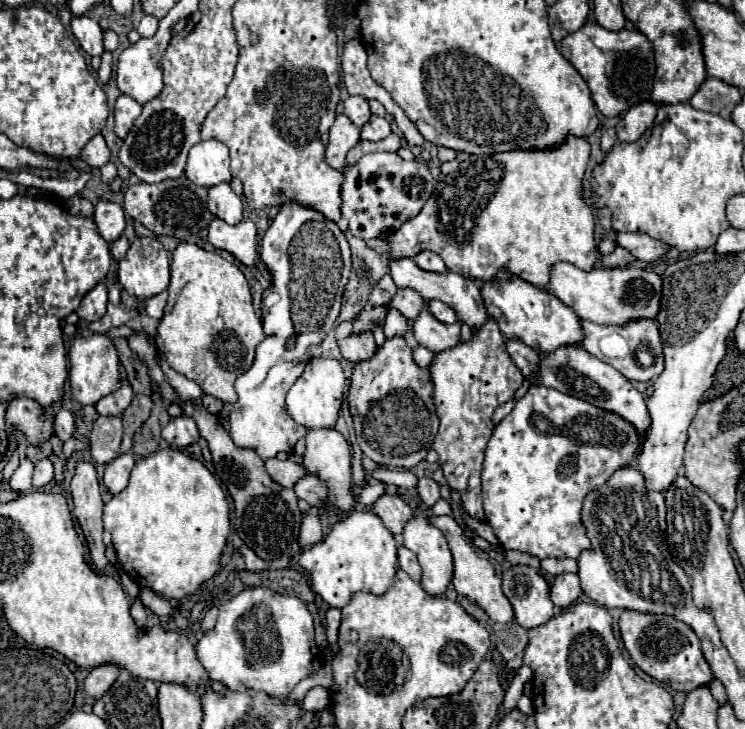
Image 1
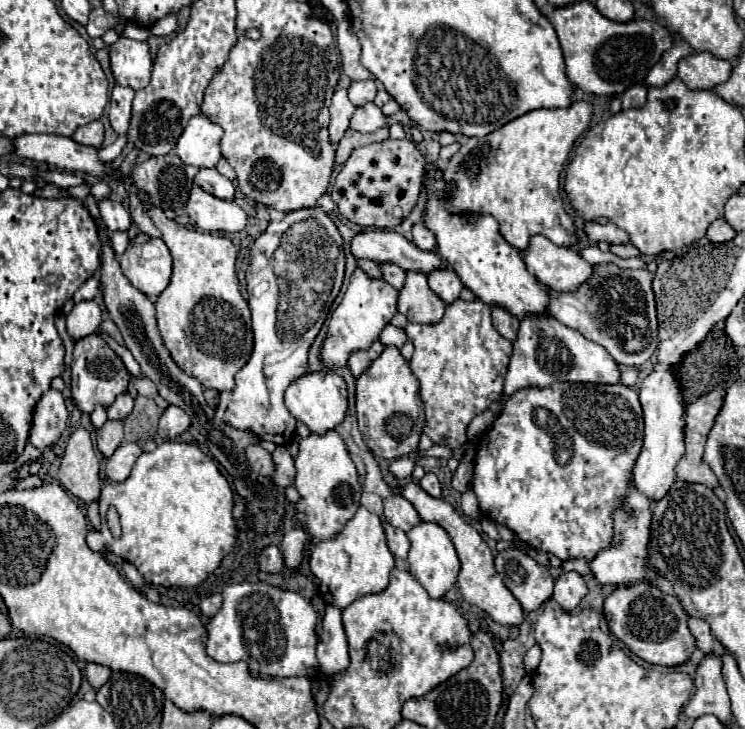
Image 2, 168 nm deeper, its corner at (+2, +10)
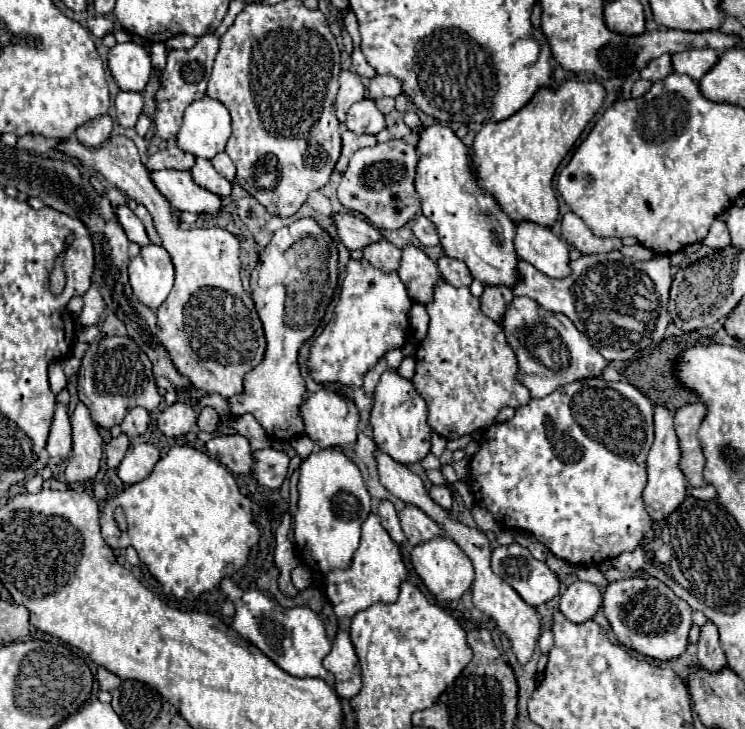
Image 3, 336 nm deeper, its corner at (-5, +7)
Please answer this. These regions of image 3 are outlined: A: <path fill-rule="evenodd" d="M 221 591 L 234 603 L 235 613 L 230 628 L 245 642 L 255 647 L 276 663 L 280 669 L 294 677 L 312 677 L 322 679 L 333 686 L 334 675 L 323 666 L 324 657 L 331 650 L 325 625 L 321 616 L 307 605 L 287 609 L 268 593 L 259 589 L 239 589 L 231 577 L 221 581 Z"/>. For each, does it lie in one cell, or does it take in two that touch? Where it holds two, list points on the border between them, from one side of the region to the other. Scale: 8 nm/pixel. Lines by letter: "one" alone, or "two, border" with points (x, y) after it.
A: one

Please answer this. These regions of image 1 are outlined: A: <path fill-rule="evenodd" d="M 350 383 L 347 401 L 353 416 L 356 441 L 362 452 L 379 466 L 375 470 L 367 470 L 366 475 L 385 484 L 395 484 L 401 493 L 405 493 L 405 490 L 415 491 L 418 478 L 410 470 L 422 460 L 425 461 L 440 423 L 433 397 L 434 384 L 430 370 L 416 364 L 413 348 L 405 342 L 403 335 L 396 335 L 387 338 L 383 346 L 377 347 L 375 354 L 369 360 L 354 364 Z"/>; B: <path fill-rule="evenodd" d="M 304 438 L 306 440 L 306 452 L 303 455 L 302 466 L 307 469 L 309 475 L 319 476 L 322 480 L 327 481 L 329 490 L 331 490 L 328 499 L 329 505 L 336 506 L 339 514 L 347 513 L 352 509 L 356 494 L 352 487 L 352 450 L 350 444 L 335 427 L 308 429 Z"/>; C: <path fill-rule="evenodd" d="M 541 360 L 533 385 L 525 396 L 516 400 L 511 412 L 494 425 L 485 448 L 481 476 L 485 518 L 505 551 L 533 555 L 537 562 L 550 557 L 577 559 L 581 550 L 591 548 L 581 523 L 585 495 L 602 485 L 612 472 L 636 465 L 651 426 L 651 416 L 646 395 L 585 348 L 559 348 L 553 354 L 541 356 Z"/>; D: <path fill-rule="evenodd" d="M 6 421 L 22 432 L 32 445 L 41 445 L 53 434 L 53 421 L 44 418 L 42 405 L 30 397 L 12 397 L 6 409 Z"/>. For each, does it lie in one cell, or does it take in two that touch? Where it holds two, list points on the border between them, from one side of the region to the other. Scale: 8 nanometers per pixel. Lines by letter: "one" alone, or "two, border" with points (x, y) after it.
A: two, border (379, 467), (387, 466), (389, 468), (402, 468), (409, 471)
B: one
C: two, border (533, 384), (554, 387), (622, 417), (638, 436), (639, 442), (633, 455), (635, 457)
D: one

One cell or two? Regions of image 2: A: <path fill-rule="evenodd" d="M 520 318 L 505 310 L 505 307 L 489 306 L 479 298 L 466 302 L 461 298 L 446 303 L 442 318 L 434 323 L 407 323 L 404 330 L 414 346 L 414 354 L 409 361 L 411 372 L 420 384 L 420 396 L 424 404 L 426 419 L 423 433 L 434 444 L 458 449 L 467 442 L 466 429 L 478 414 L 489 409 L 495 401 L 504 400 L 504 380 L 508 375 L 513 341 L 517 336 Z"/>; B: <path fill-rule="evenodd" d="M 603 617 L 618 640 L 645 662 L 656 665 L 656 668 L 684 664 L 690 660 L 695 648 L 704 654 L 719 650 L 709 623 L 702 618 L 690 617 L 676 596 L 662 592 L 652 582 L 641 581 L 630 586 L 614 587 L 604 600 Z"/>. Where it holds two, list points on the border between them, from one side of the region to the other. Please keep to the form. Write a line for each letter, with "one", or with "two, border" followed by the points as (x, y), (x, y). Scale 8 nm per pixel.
A: two, border (492, 306), (490, 310), (492, 325), (512, 343)
B: two, border (689, 616), (687, 627), (696, 647)

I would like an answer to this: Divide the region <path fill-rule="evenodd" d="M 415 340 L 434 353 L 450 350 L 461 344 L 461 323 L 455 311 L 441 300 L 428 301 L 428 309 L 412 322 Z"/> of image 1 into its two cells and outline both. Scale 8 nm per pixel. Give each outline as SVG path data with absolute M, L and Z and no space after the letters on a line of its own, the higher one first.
M441 300L428 301L428 310L442 324L455 324L455 322L458 322L455 311L451 307L447 307L447 304L441 302Z
M424 309L419 314L418 320L412 322L415 340L419 345L434 353L450 350L461 344L461 323L442 324L431 315L430 310Z

